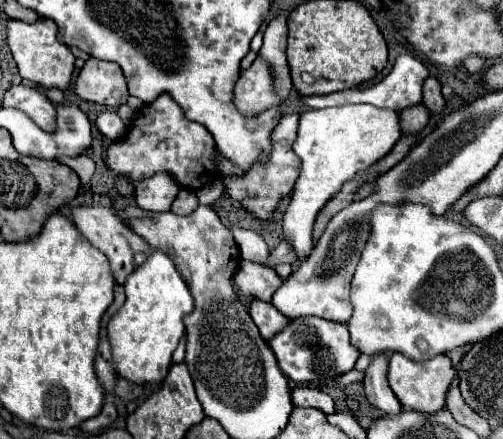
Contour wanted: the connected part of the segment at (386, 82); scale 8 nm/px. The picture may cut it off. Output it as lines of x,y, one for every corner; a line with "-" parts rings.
400,56
396,60
396,64
392,66
390,74
384,76
378,84
374,84
370,88
352,88
352,90
334,92
330,96
308,96
308,98
302,98
300,102
308,108
326,108
326,106
344,106
344,104
372,104
376,108
390,108
394,112
402,112
402,110
422,102
422,84
424,84
426,76
428,76
428,70
420,60
413,56

